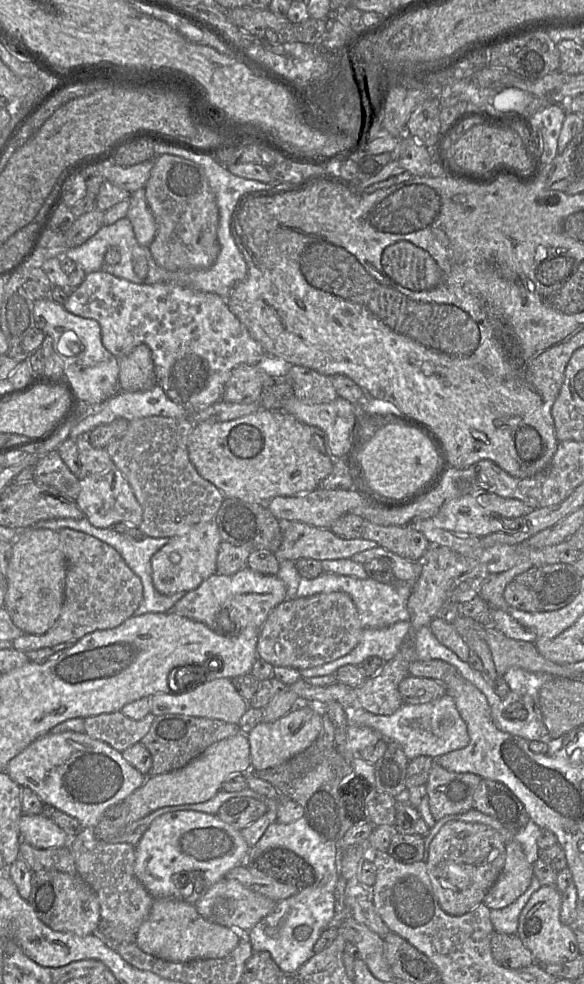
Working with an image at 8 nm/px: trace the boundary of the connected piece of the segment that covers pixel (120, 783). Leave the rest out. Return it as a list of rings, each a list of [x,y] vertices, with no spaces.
[[[73,731],[48,732],[38,737],[9,761],[5,771],[20,787],[28,787],[35,792],[44,804],[78,819],[83,828],[94,828],[109,807],[124,802],[146,780],[146,776],[127,762],[121,752],[84,732]]]

